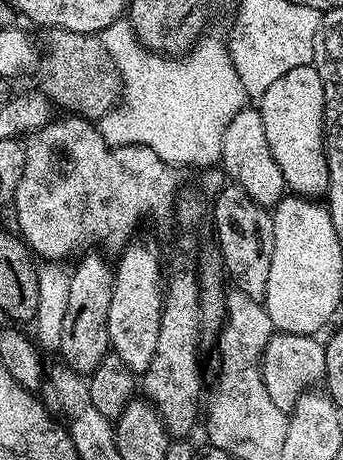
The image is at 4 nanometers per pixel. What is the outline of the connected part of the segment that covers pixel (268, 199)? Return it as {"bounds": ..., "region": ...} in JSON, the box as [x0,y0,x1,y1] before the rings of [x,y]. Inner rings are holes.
{"bounds":[221,108,287,208],"region":[[[247,108],[236,112],[232,124],[224,128],[222,141],[221,169],[226,169],[226,174],[233,185],[244,188],[256,204],[273,208],[287,193],[286,181],[280,172],[276,160],[272,160],[272,148],[268,148],[268,139],[264,136],[264,120],[256,108]]]}

